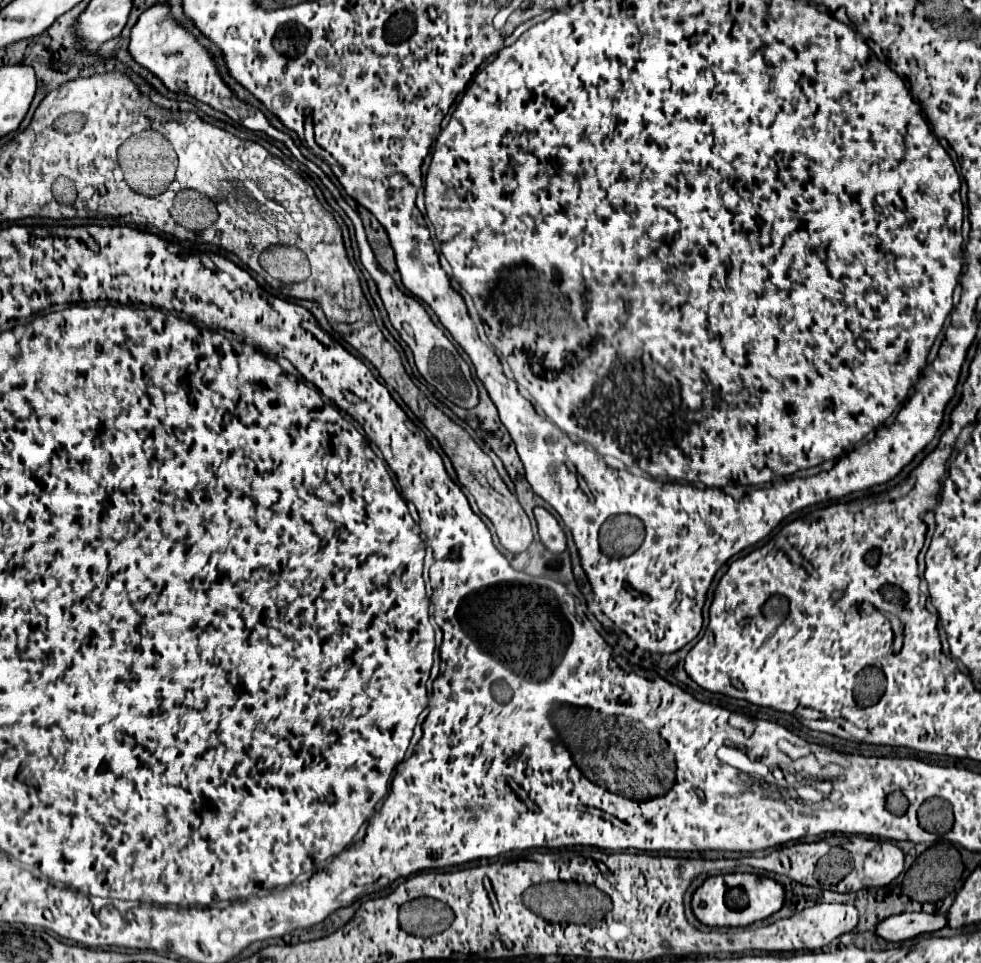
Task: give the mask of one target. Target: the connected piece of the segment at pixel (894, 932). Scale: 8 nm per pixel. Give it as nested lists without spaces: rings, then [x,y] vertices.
[[[918,912],[918,914],[888,916],[886,920],[882,920],[876,926],[874,932],[876,932],[876,936],[880,936],[886,942],[902,942],[902,940],[910,940],[920,934],[936,932],[944,926],[946,926],[946,916]]]

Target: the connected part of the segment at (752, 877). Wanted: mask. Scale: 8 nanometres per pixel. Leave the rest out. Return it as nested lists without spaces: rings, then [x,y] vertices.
[[[722,874],[710,876],[692,894],[694,916],[710,927],[746,927],[778,912],[784,904],[784,888],[770,878],[756,874]]]

